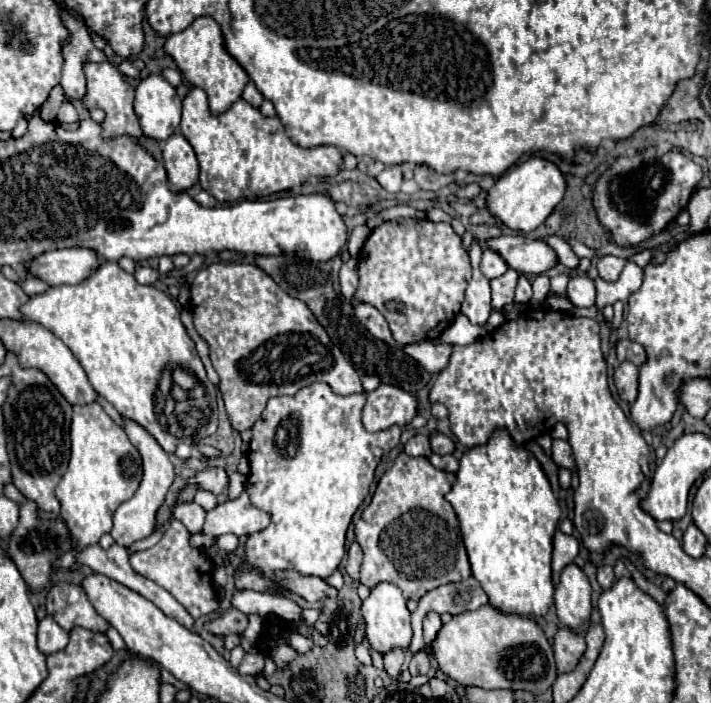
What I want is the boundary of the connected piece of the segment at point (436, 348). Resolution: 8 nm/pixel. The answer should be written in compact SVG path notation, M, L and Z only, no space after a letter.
M428 340L410 344L404 348L406 354L410 354L414 360L418 360L430 374L438 374L442 372L448 362L450 362L450 354L452 354L452 344L434 344Z

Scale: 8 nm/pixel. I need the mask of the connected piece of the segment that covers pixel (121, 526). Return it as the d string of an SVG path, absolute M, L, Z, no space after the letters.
M124 418L124 432L126 436L130 438L130 442L138 448L142 460L144 460L144 478L140 482L140 488L136 490L136 494L118 506L118 510L114 512L112 520L114 520L114 526L112 526L112 538L118 546L124 546L128 548L130 544L134 544L136 540L142 540L146 536L150 536L154 532L154 520L156 520L156 510L162 506L164 498L166 498L166 492L174 480L174 468L172 468L172 462L168 458L168 454L162 450L162 446L156 442L156 438L146 432L138 422L134 420L126 420Z

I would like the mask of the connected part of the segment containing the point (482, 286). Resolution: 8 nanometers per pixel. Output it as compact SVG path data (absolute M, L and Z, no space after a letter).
M472 240L470 246L470 262L472 262L472 280L466 288L466 300L462 302L462 314L472 322L472 324L486 324L492 306L490 306L490 280L480 272L480 256L482 256L482 246L478 240Z

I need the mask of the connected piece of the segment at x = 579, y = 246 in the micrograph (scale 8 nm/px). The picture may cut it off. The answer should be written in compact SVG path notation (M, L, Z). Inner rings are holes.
M564 238L564 240L570 244L570 248L574 250L574 254L576 254L578 258L586 258L586 256L588 256L588 258L594 258L596 252L590 250L588 246L584 246L582 242L578 242L578 240L574 240L574 238Z

